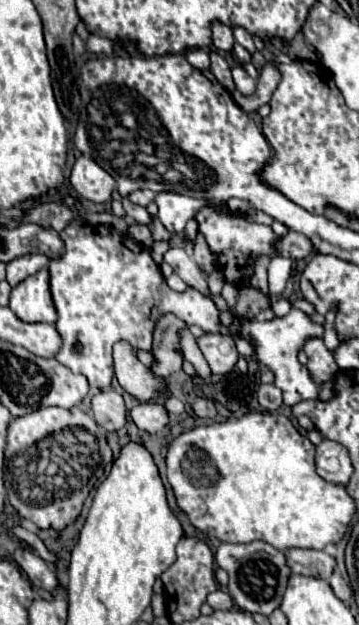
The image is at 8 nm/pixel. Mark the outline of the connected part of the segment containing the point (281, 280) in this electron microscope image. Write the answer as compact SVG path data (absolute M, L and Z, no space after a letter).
M273 258L271 264L267 266L267 272L269 272L269 292L271 296L281 296L285 292L285 286L287 286L287 280L291 276L291 266L293 266L293 260L291 258Z

